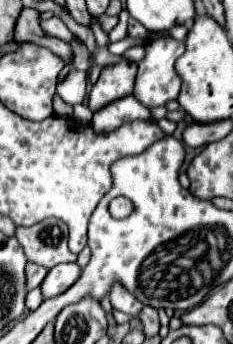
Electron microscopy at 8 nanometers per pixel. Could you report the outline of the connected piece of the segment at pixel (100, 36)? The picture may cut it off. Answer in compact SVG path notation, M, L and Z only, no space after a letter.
M92 17L90 27L92 27L92 31L94 31L96 45L98 45L98 47L106 47L106 45L108 45L108 33L102 29L102 25L98 23L98 19L96 19L96 17Z

